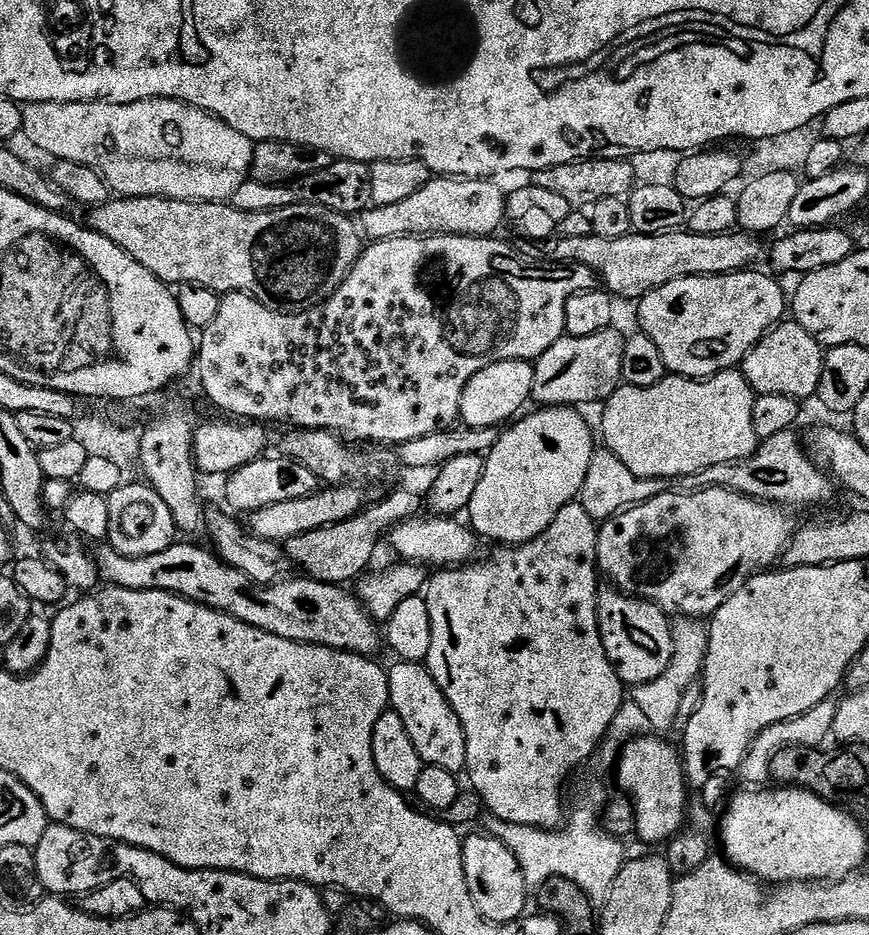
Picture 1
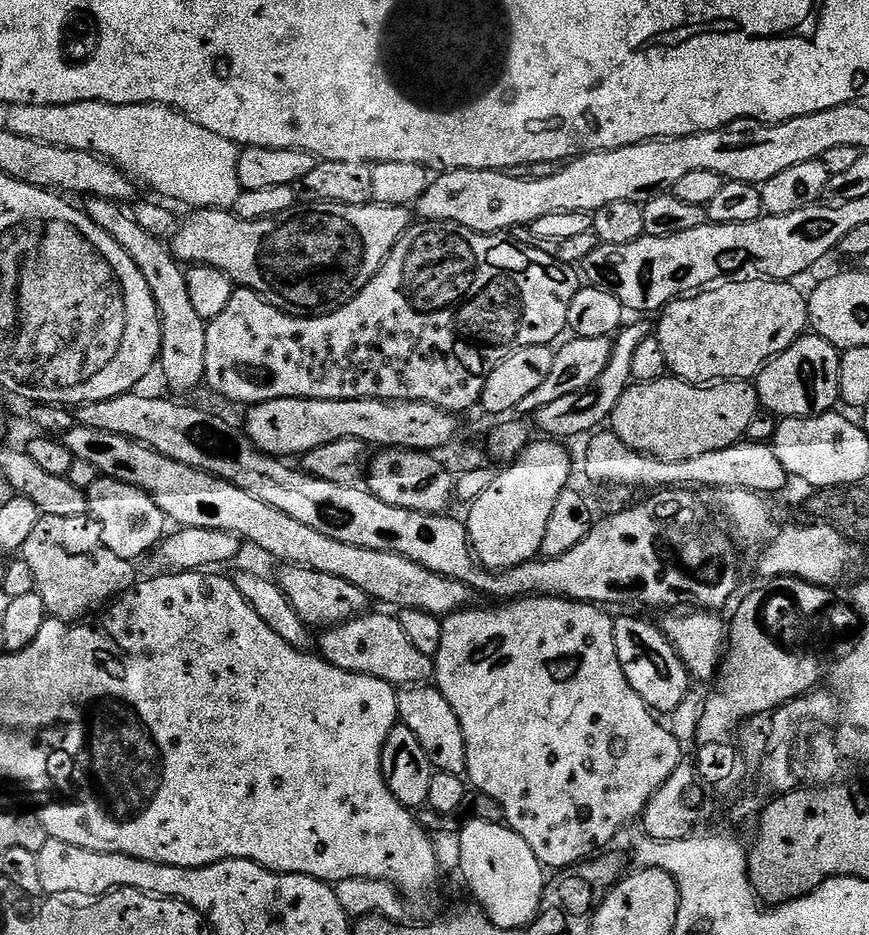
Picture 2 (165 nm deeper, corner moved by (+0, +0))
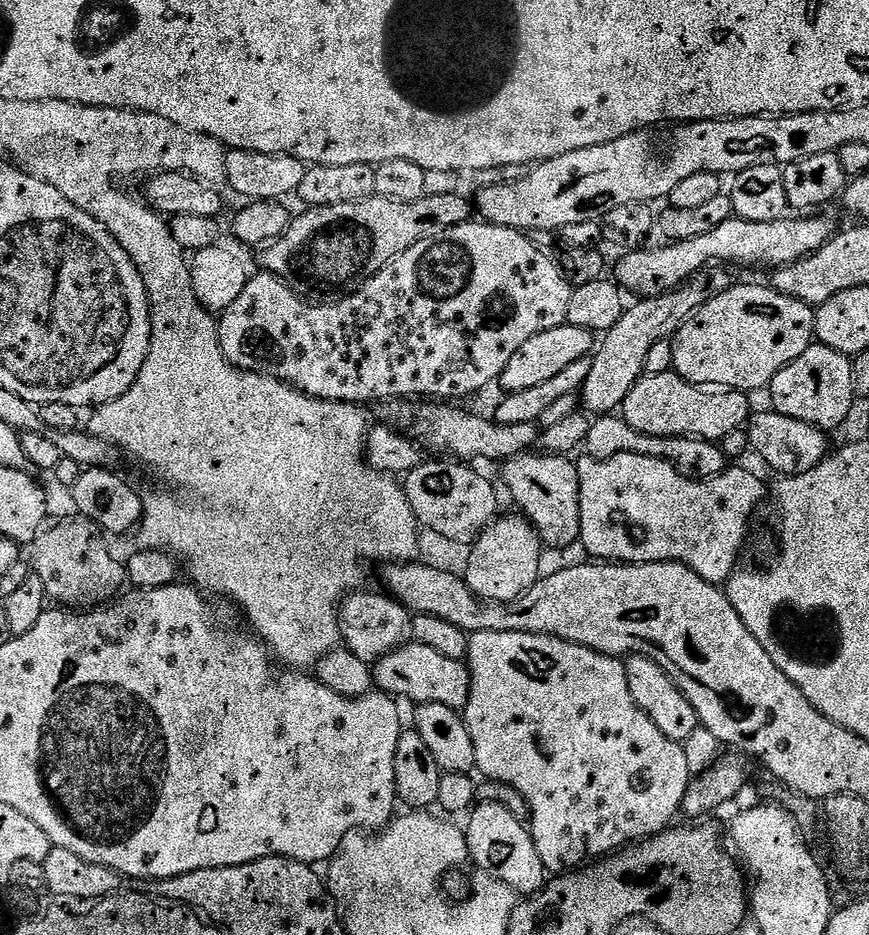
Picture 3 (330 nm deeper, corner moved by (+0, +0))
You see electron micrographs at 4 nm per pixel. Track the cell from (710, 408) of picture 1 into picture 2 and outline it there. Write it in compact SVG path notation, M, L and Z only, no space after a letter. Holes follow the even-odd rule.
M665 378L655 380L654 382L646 382L645 384L631 383L627 390L622 394L622 398L618 398L618 406L614 406L610 417L610 430L614 434L618 434L618 438L622 438L622 442L626 442L626 446L630 446L634 450L638 450L647 456L653 456L659 460L666 462L682 462L686 458L698 458L698 454L710 454L710 450L726 450L730 446L741 443L748 435L748 427L756 412L761 411L760 399L756 393L755 383L747 380L730 380L727 382L717 382L711 386L701 386L699 384L688 384L685 380L679 378Z

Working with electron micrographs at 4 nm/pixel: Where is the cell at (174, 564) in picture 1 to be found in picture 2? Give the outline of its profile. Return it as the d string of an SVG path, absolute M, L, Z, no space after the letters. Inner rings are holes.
M376 612L355 616L343 624L325 627L319 634L319 655L342 670L382 678L382 682L393 686L424 686L433 679L433 657L422 654L422 650L406 638L399 619L395 615L383 616Z

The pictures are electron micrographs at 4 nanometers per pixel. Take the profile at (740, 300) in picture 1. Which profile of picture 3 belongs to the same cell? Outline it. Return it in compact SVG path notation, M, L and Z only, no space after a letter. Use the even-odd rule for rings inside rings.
M736 282L730 290L706 302L684 322L672 340L672 366L676 375L690 384L753 394L759 388L767 389L778 370L794 362L794 358L798 358L814 343L815 335L816 313L813 305L790 298L771 286L763 288L760 284Z

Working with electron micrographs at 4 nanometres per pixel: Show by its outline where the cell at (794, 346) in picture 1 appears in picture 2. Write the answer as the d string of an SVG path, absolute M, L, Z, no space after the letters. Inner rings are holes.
M799 336L782 354L778 354L755 377L756 393L763 411L777 418L823 416L841 403L838 386L840 352L821 336ZM837 404L837 405L836 405Z

